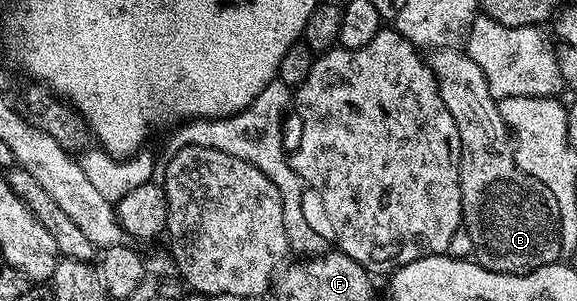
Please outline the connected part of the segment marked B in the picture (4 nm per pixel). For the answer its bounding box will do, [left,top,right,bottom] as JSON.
[427,48,561,273]

